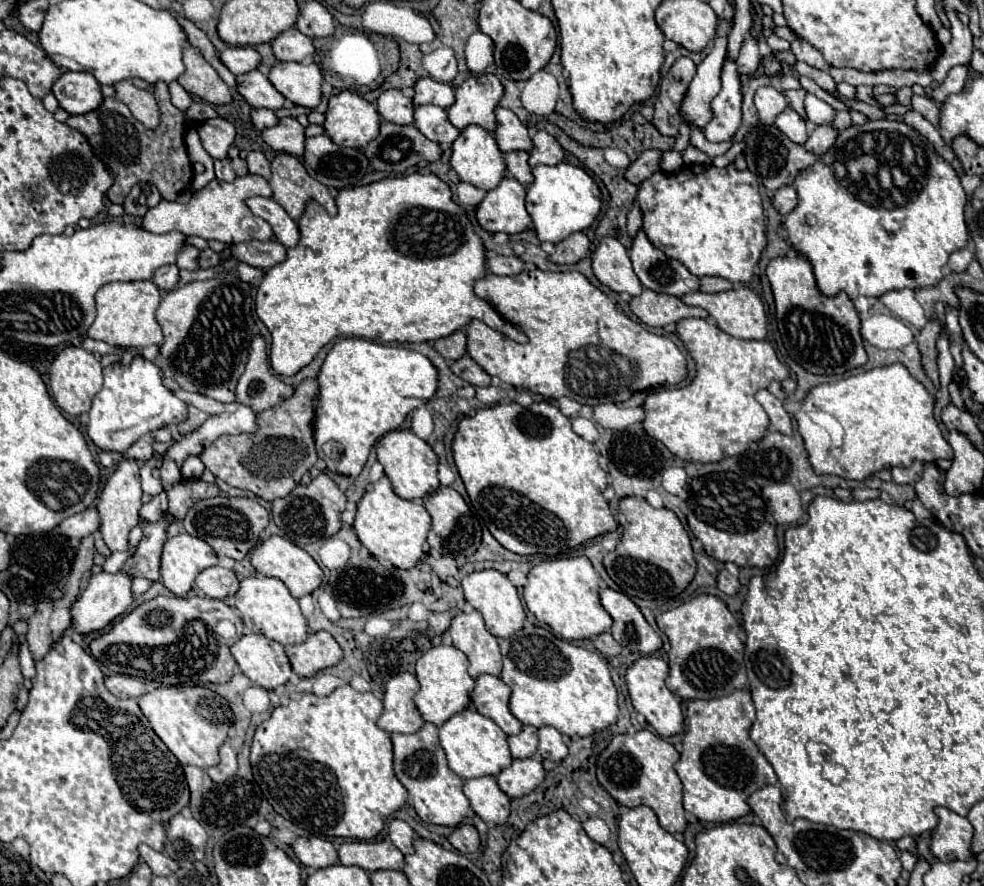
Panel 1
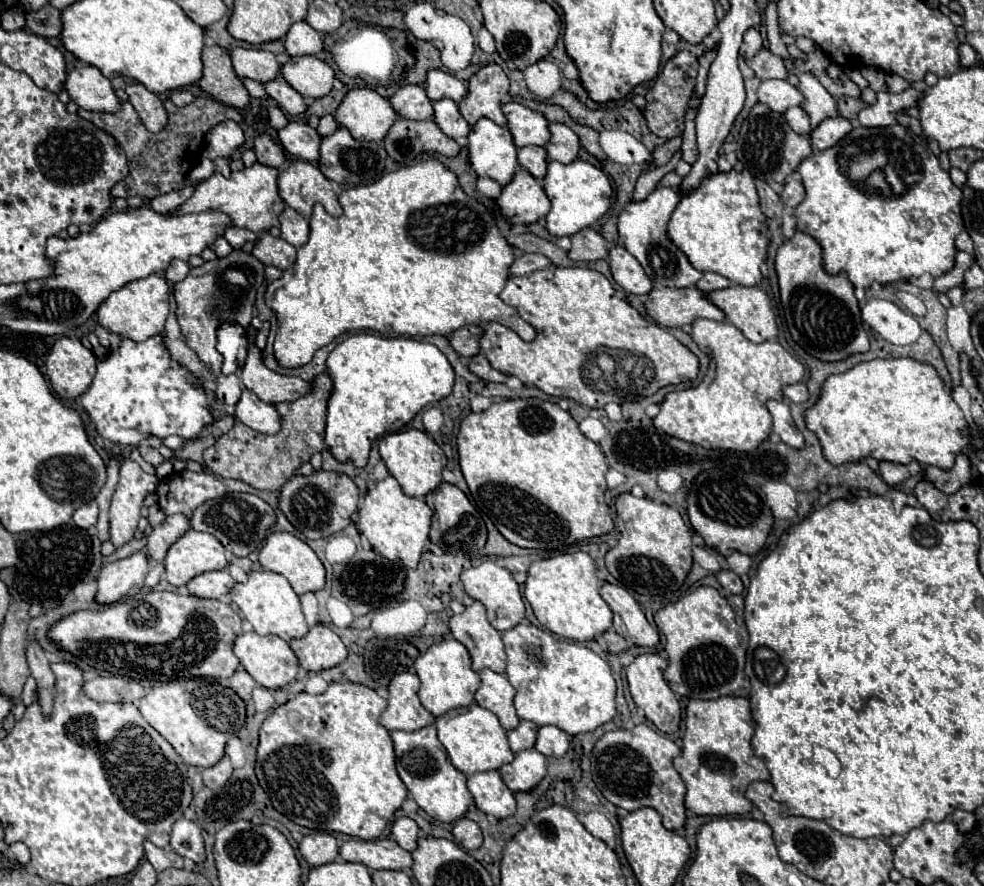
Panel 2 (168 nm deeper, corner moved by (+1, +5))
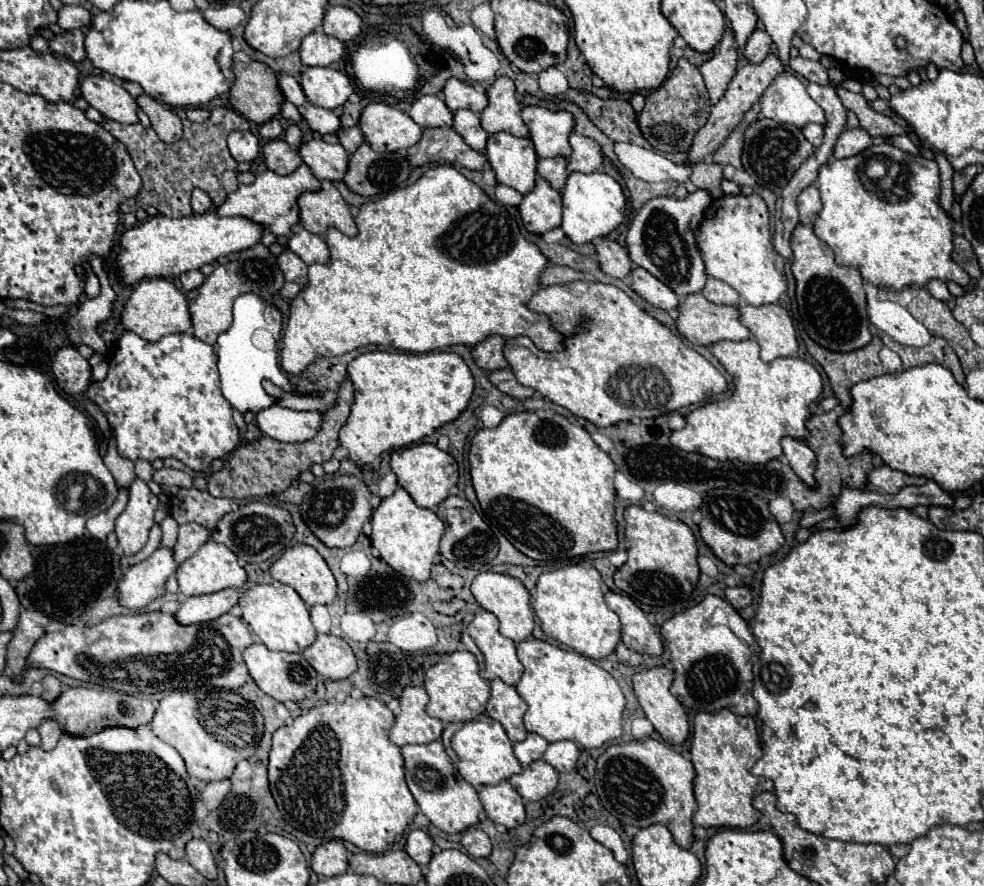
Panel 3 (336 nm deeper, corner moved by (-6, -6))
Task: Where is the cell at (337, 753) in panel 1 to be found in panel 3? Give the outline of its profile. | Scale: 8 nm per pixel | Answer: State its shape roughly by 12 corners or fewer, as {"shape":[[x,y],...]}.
{"shape":[[375,698],[273,732],[299,832],[381,854],[417,814]]}

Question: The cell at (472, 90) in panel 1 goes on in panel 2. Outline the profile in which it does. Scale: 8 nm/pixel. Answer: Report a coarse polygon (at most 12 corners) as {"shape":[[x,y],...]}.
{"shape":[[496,63],[468,81],[462,117],[506,125],[508,75]]}

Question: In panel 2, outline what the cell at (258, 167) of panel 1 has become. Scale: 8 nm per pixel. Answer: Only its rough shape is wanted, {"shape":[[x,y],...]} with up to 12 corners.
{"shape":[[258,135],[258,163],[280,169],[288,157],[270,135]]}

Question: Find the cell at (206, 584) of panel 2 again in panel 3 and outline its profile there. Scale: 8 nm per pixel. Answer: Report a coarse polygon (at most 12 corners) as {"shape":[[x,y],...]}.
{"shape":[[235,588],[185,598],[181,624],[215,620],[239,600]]}

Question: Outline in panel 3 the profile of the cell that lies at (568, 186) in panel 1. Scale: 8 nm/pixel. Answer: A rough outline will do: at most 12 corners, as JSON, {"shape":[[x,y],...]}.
{"shape":[[571,172],[561,228],[573,244],[607,236],[625,216],[623,188]]}

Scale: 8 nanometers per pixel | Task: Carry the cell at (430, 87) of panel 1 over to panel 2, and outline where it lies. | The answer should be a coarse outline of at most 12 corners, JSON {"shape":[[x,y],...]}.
{"shape":[[432,69],[426,93],[432,101],[448,97],[460,103],[468,83],[442,69]]}

